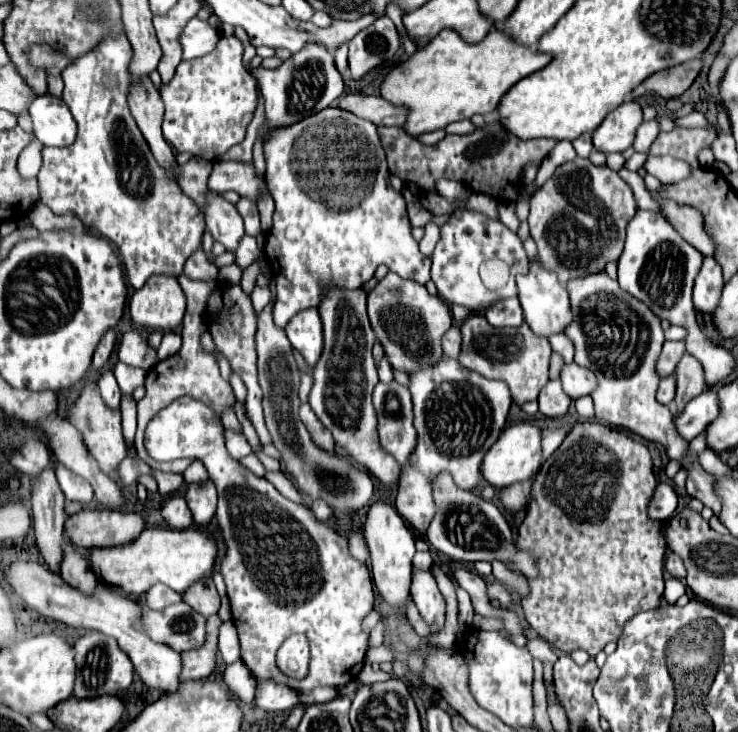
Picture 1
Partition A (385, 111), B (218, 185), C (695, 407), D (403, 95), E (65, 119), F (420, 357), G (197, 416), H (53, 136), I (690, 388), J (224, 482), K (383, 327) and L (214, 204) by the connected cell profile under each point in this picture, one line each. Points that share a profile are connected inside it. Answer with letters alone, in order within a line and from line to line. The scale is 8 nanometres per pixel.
A
B
C
D
E H
F K
G J
I
L

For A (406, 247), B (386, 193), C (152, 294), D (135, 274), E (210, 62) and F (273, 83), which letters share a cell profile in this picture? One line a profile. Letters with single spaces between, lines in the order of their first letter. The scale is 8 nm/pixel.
A B
C
D
E
F

